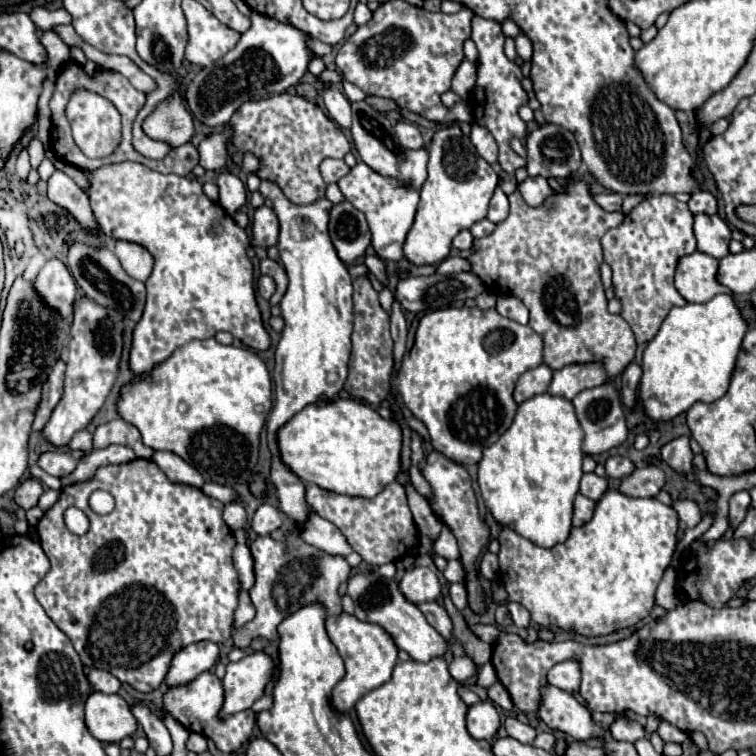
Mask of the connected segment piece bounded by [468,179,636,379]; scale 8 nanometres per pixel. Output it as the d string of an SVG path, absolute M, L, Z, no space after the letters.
M570 179L562 191L554 191L540 207L528 207L518 191L508 195L510 215L496 225L496 231L484 239L476 239L476 251L468 257L472 273L482 279L488 291L500 295L508 293L518 297L530 311L530 327L544 339L544 363L550 369L562 369L570 363L590 363L602 361L608 377L616 379L624 367L634 359L636 341L630 325L622 315L612 315L608 311L608 301L604 295L604 285L600 279L602 245L600 239L610 227L618 227L624 215L604 211L590 193L590 183L582 179Z

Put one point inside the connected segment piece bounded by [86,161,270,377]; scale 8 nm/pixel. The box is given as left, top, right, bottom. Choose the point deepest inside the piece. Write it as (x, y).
(203, 282)

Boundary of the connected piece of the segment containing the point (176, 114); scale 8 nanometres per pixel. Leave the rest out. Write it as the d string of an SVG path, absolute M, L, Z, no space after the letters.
M182 91L174 93L168 101L160 103L156 111L144 121L144 131L148 137L166 141L170 147L184 145L194 135L192 115L186 109Z

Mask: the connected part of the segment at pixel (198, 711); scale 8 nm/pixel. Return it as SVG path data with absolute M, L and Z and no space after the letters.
M204 671L192 683L168 689L164 693L164 707L162 709L166 713L170 713L178 723L182 723L188 731L210 737L222 753L232 753L250 741L250 737L254 733L254 725L256 725L256 713L252 709L248 709L244 713L222 717L220 715L222 703L224 703L222 681L212 671Z

